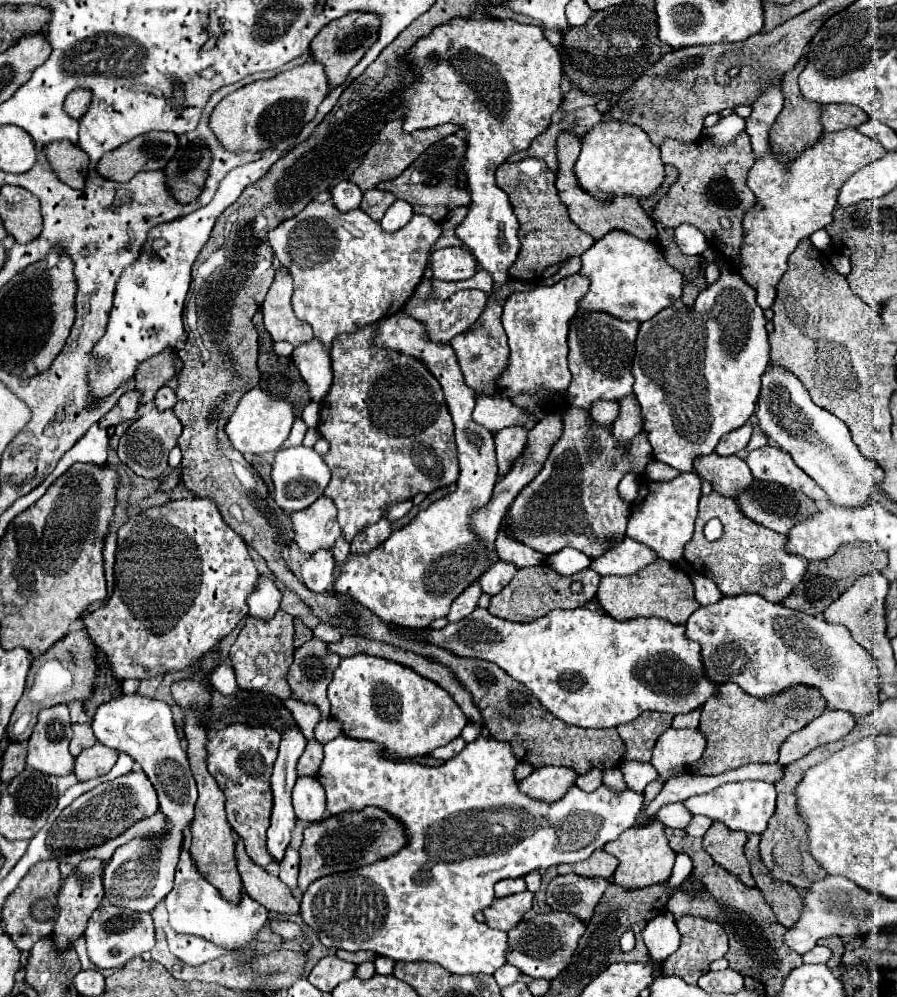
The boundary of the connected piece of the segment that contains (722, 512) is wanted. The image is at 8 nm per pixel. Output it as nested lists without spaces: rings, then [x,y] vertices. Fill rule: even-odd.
[[[714,491],[700,499],[696,531],[684,549],[684,557],[688,565],[694,567],[696,573],[710,577],[724,595],[758,593],[766,601],[780,603],[802,581],[808,567],[808,561],[804,557],[788,555],[784,551],[784,543],[786,543],[784,535],[772,533],[770,529],[746,519],[732,499],[726,499]],[[712,517],[722,521],[724,533],[720,539],[708,543],[702,535],[702,529],[706,521],[710,521]]]

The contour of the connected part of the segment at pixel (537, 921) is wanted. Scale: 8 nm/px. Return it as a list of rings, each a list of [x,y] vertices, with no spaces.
[[[550,911],[544,915],[522,919],[514,929],[508,931],[510,953],[506,953],[506,963],[518,967],[520,973],[532,979],[550,981],[570,963],[584,929],[586,925],[576,915],[564,913],[564,911]]]

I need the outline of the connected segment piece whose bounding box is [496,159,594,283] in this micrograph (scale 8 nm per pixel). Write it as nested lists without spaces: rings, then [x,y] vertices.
[[[524,159],[518,163],[502,163],[496,169],[496,185],[508,195],[514,215],[518,217],[520,223],[518,239],[522,247],[518,259],[508,269],[512,279],[540,283],[546,267],[562,263],[568,257],[582,255],[586,249],[590,249],[590,245],[594,245],[594,239],[570,221],[568,209],[560,201],[556,191],[556,173],[550,171],[544,165],[544,161]]]

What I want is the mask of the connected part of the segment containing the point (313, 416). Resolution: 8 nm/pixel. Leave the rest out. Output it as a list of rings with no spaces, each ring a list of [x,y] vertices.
[[[310,403],[302,411],[302,419],[308,423],[308,427],[316,427],[318,425],[318,411],[320,411],[320,405],[318,403]]]

